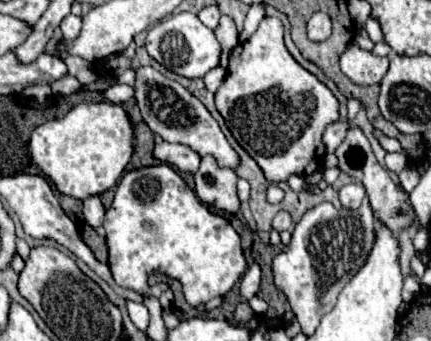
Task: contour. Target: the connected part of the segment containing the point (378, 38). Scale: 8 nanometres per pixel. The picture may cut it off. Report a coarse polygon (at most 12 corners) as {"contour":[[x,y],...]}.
{"contour":[[368,18],[364,30],[372,42],[384,40],[382,28],[374,18]]}

